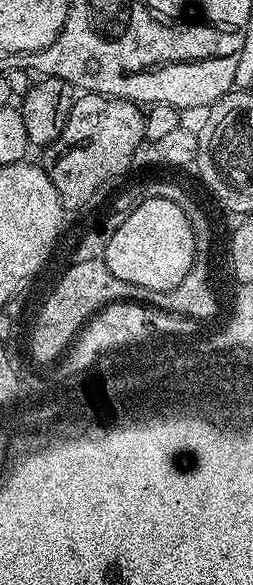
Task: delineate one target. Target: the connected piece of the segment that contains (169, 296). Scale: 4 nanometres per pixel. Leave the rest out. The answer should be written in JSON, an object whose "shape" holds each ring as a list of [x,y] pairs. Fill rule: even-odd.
{"shape":[[[104,257],[86,261],[82,266],[77,266],[73,273],[65,278],[61,287],[58,287],[56,294],[49,300],[45,312],[40,312],[40,326],[37,326],[36,338],[34,339],[34,354],[39,359],[53,358],[58,350],[67,349],[73,345],[85,323],[93,315],[98,314],[112,302],[140,302],[150,306],[157,302],[157,309],[167,309],[170,312],[179,312],[196,318],[207,317],[209,314],[216,314],[214,303],[216,296],[211,281],[211,262],[201,262],[201,266],[195,265],[197,270],[191,268],[187,276],[183,276],[180,284],[170,290],[148,290],[139,288],[135,284],[127,284],[127,280],[119,280],[111,268],[107,268]]]}

